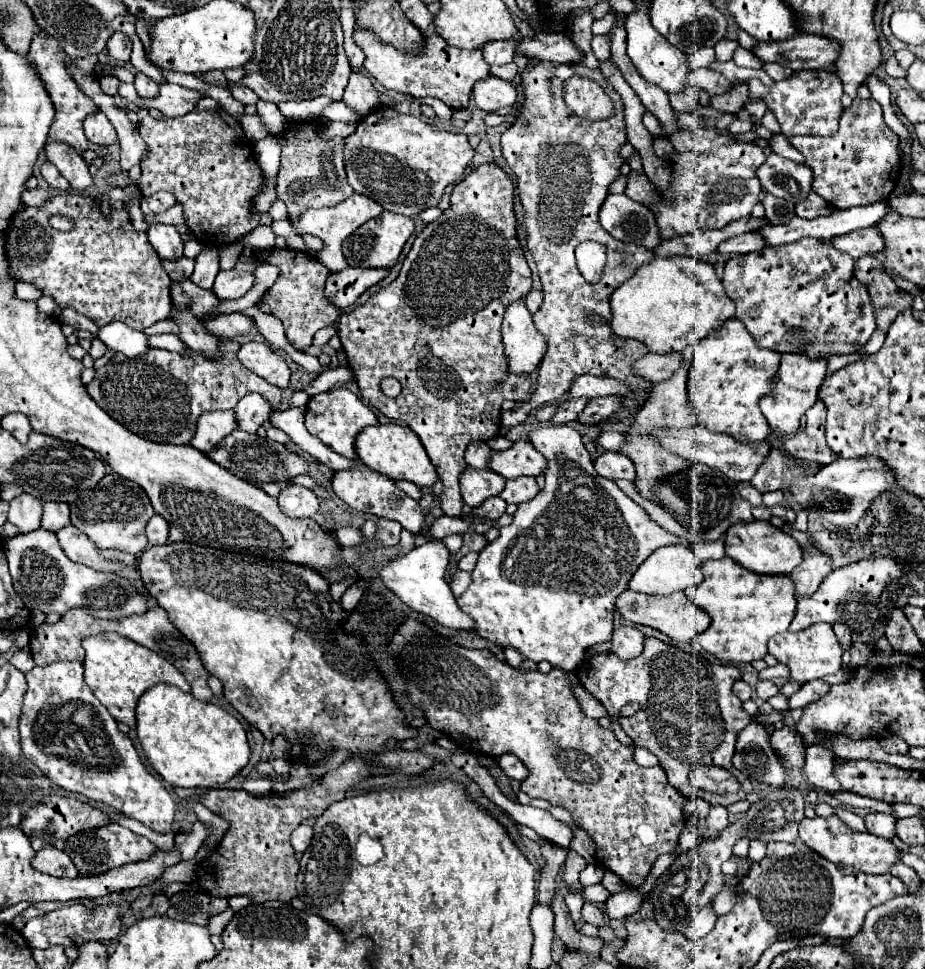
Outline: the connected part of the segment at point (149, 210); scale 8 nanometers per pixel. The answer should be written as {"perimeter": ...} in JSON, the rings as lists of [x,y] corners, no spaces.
{"perimeter":[[[158,191],[150,197],[142,197],[142,213],[156,215],[170,209],[174,203],[176,203],[176,197],[170,191]]]}

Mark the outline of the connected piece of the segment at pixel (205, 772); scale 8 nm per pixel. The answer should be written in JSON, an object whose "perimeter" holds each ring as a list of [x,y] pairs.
{"perimeter":[[[154,685],[136,705],[136,733],[154,771],[174,787],[220,787],[248,765],[250,747],[242,723],[222,707],[194,699],[174,685]]]}

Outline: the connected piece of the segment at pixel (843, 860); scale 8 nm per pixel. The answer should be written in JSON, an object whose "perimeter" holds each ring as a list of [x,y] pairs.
{"perimeter":[[[832,815],[832,817],[814,817],[814,819],[804,817],[798,825],[798,831],[800,831],[800,839],[810,849],[814,849],[822,857],[826,857],[828,861],[838,863],[838,865],[854,865],[856,869],[860,869],[864,873],[888,875],[890,867],[896,861],[900,861],[900,849],[894,845],[892,839],[882,839],[882,837],[870,835],[866,831],[864,833],[852,831],[836,815]]]}

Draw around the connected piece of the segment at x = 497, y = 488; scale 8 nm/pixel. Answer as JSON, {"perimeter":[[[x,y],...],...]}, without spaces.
{"perimeter":[[[468,467],[460,477],[460,493],[468,507],[478,507],[486,497],[498,495],[504,489],[506,479],[494,471],[476,471]]]}

